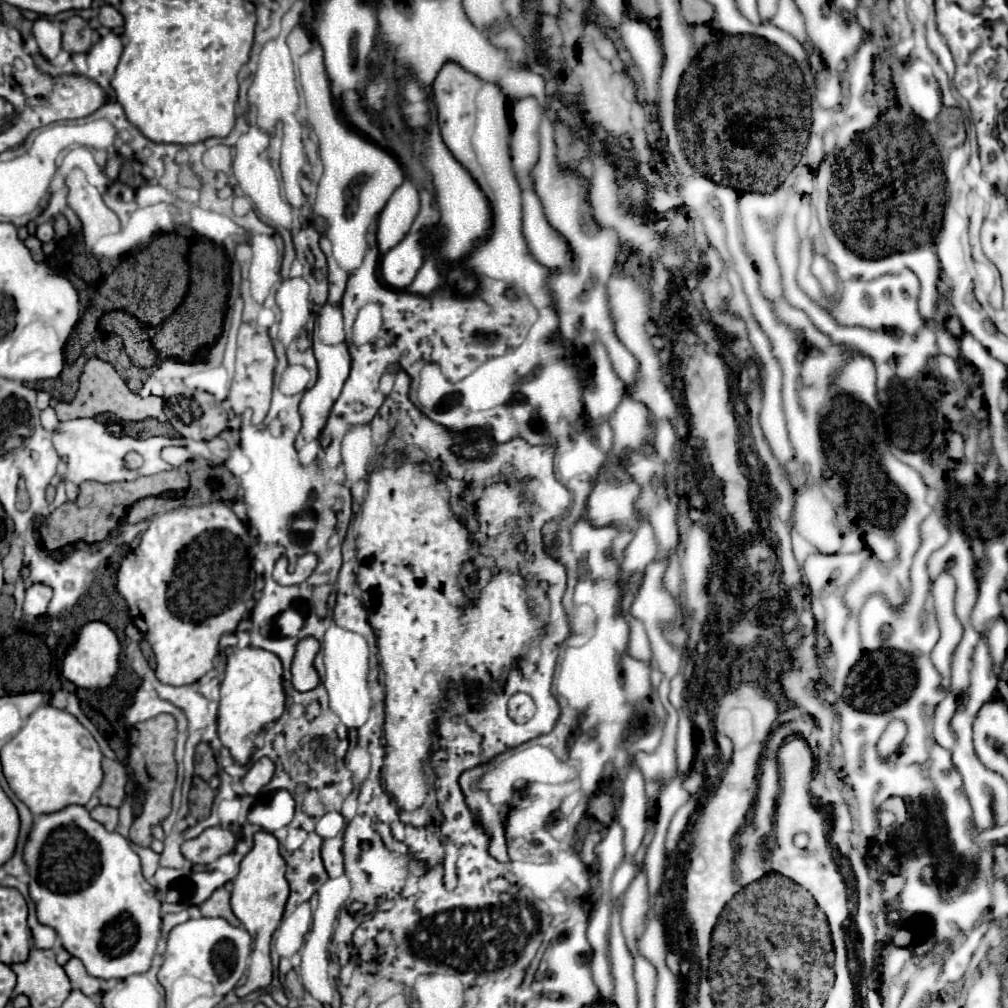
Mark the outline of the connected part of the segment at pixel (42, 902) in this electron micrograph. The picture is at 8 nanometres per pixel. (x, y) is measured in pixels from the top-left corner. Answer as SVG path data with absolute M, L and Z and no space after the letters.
M68 806L54 814L36 816L24 848L24 862L30 874L30 900L36 906L38 922L56 930L64 948L82 960L90 976L122 980L150 968L160 938L160 900L156 888L144 880L140 858L124 836L108 832L90 818L84 806Z

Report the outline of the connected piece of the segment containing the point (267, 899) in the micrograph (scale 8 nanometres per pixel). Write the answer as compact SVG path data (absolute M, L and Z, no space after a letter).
M260 830L254 834L254 848L246 854L246 858L240 864L240 874L234 880L234 890L232 890L232 910L236 918L242 922L242 926L250 932L252 936L252 954L250 954L250 970L248 978L242 986L238 986L234 992L236 996L244 998L246 994L266 988L272 982L272 964L270 964L270 942L272 934L278 928L284 906L288 900L288 882L284 878L286 872L286 862L280 856L278 850L278 840L274 834Z

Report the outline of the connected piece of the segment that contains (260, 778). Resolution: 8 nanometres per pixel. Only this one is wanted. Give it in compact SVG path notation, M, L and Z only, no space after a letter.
M260 758L254 762L248 770L248 774L242 778L242 788L246 794L256 796L274 776L274 764L270 758Z

